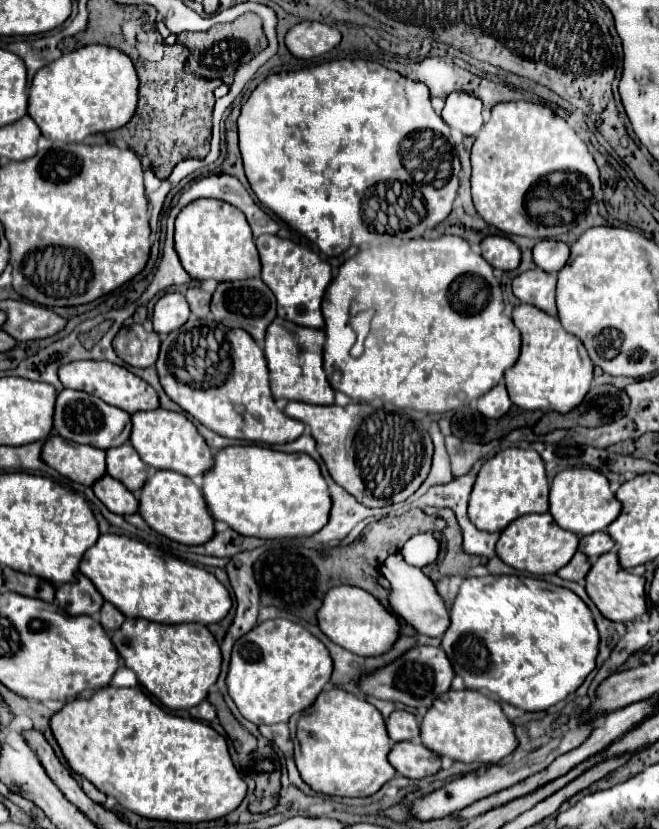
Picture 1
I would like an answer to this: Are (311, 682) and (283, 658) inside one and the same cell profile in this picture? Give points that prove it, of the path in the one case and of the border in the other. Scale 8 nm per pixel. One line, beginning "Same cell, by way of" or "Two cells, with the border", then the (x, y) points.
Same cell, by way of (287, 666)

